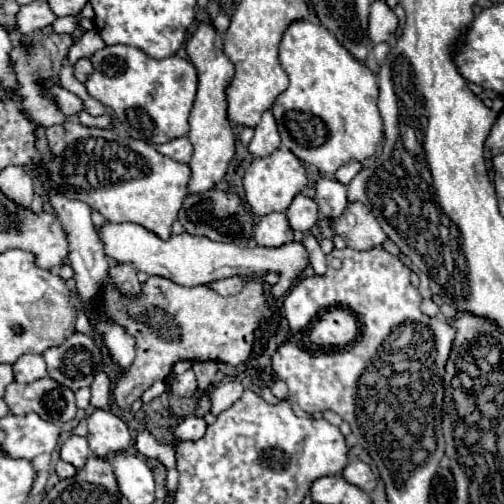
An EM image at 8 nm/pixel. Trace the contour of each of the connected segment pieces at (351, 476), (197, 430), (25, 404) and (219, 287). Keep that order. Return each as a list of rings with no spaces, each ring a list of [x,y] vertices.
[[[361,460],[349,462],[347,468],[343,470],[343,478],[347,478],[347,482],[363,488],[365,492],[373,492],[373,488],[377,486],[377,476],[373,474],[371,466]]]
[[[191,416],[191,418],[187,418],[187,420],[183,420],[179,424],[173,440],[175,442],[185,442],[185,440],[193,440],[195,442],[195,440],[199,440],[205,434],[205,428],[207,428],[207,424],[205,424],[203,418]]]
[[[49,376],[31,384],[11,382],[3,398],[9,404],[11,412],[17,416],[37,412],[41,418],[57,424],[75,418],[77,412],[75,392],[67,386],[61,386]]]
[[[237,276],[209,284],[209,288],[215,290],[217,294],[221,294],[221,296],[235,296],[235,294],[239,294],[243,290],[243,286],[245,286],[245,280],[237,278]]]

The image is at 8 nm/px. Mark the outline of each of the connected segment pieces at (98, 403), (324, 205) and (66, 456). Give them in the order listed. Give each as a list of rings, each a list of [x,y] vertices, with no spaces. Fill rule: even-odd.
[[[101,370],[95,380],[93,380],[93,386],[91,386],[91,392],[93,392],[93,406],[91,408],[109,408],[109,400],[111,400],[111,380],[109,376]]]
[[[321,178],[315,186],[317,190],[317,204],[319,204],[319,212],[325,220],[335,220],[339,218],[349,202],[347,202],[347,188],[343,184],[339,184],[333,178]]]
[[[69,436],[69,438],[65,440],[65,444],[61,446],[61,458],[63,458],[65,462],[73,464],[75,468],[83,468],[89,456],[91,456],[91,450],[89,450],[87,438]]]

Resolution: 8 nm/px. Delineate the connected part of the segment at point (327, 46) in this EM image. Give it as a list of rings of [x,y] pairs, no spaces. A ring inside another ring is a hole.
[[[293,22],[287,30],[285,30],[285,34],[283,34],[283,40],[281,40],[281,48],[279,48],[279,60],[281,60],[281,66],[283,66],[283,70],[287,72],[287,76],[289,76],[289,88],[285,90],[285,92],[281,92],[279,96],[277,96],[277,100],[273,102],[273,114],[275,114],[275,120],[277,120],[277,126],[279,126],[279,130],[281,130],[281,142],[297,156],[297,158],[301,158],[305,164],[313,164],[313,166],[317,166],[319,168],[319,172],[321,174],[325,174],[325,176],[333,176],[343,164],[347,164],[347,162],[363,162],[363,160],[367,160],[367,158],[371,158],[375,152],[377,152],[377,148],[383,144],[383,140],[385,140],[385,132],[383,132],[383,118],[381,118],[381,114],[379,114],[379,110],[377,110],[377,94],[379,94],[379,90],[377,90],[377,78],[375,78],[375,74],[363,64],[363,62],[359,62],[357,58],[353,58],[351,54],[349,54],[349,50],[341,44],[341,42],[337,42],[337,38],[327,30],[327,28],[323,28],[323,26],[319,26],[319,24],[313,24],[313,22]]]

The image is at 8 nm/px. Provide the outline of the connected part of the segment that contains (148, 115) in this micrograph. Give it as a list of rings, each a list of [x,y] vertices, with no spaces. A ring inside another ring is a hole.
[[[113,44],[93,54],[91,62],[95,72],[85,84],[87,92],[101,104],[113,108],[117,122],[131,138],[159,146],[189,134],[187,118],[195,102],[199,78],[197,68],[187,58],[169,56],[157,60],[139,48]]]

